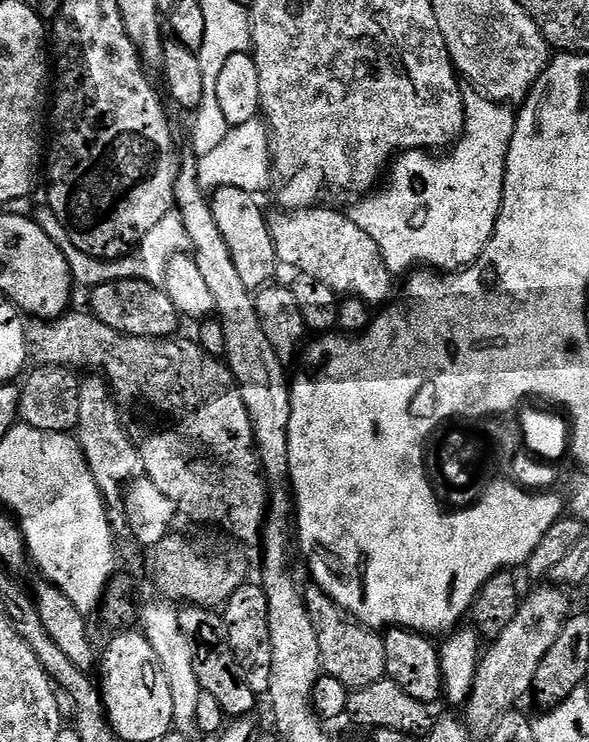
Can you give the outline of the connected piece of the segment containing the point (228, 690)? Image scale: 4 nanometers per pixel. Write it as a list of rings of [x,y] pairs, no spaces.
[[[184,606],[179,609],[182,630],[194,646],[194,674],[198,674],[201,692],[214,694],[222,705],[225,717],[252,716],[255,713],[258,695],[250,688],[239,664],[238,655],[231,649],[228,623],[219,611],[210,608]]]

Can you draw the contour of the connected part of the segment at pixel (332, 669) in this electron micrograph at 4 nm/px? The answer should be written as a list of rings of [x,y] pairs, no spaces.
[[[309,587],[304,594],[310,622],[314,622],[314,630],[318,634],[323,675],[338,678],[338,682],[342,682],[350,690],[374,686],[374,682],[386,677],[386,646],[383,635],[350,618],[349,613],[325,589],[324,592],[320,588]]]

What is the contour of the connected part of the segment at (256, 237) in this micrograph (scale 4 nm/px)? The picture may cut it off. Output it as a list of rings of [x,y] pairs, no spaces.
[[[220,187],[211,195],[212,213],[215,222],[232,251],[234,266],[238,266],[238,274],[242,274],[242,282],[253,290],[259,290],[273,283],[272,275],[278,269],[274,238],[270,234],[265,209],[262,210],[255,193],[240,190],[238,187]]]

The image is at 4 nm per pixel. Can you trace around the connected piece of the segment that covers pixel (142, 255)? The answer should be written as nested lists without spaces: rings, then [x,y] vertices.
[[[37,207],[34,219],[36,224],[42,227],[52,241],[64,252],[73,281],[77,285],[85,284],[85,289],[88,290],[108,281],[124,279],[145,280],[146,283],[153,285],[163,285],[166,278],[166,266],[170,262],[170,258],[174,258],[179,252],[188,252],[190,248],[188,228],[179,212],[175,210],[168,212],[166,218],[162,218],[162,222],[158,222],[158,226],[154,226],[154,230],[150,230],[150,234],[146,234],[146,238],[142,238],[133,251],[129,252],[127,256],[120,257],[119,260],[99,260],[90,254],[82,254],[82,250],[78,250],[78,246],[74,246],[74,242],[70,242],[67,230],[62,227],[54,210],[50,207]]]

